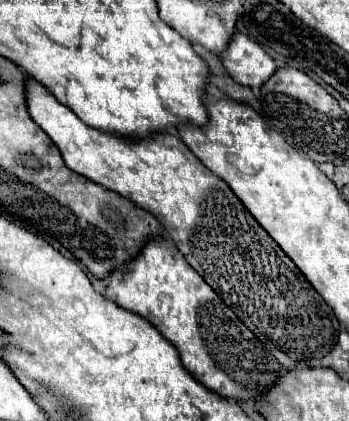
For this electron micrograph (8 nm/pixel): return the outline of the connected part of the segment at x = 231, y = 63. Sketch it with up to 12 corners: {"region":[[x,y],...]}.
{"region":[[235,31],[219,55],[233,81],[261,87],[275,61]]}

